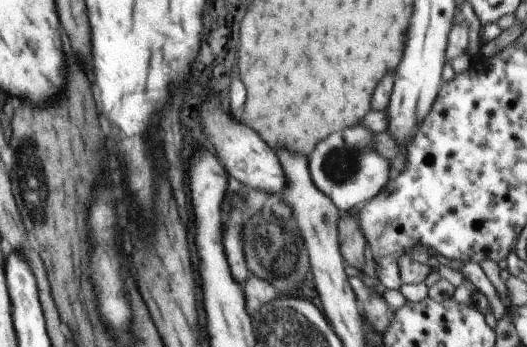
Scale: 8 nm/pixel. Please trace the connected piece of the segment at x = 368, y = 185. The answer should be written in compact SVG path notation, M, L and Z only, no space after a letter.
M363 126L347 128L319 142L308 156L308 167L315 186L340 210L351 211L357 204L376 197L390 179L390 162L378 154L373 136Z

